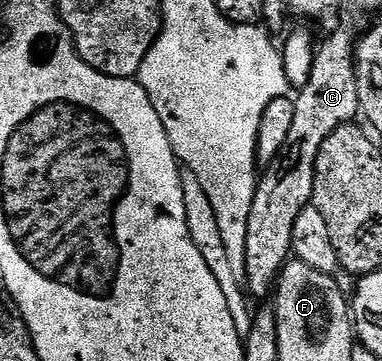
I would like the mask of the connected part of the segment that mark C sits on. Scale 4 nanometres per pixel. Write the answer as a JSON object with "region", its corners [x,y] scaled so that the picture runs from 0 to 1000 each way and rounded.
{"region":[[[885,72],[827,133],[812,222],[772,263],[772,335],[762,343],[762,368],[751,374],[723,446],[691,465],[673,512],[657,601],[647,601],[647,734],[636,776],[665,831],[694,828],[702,817],[707,825],[717,814],[736,748],[762,715],[762,645],[772,645],[772,609],[783,590],[817,565],[825,457],[835,413],[846,413],[846,391],[856,391],[877,357],[927,338],[945,302],[929,139],[940,97],[903,72]]]}

